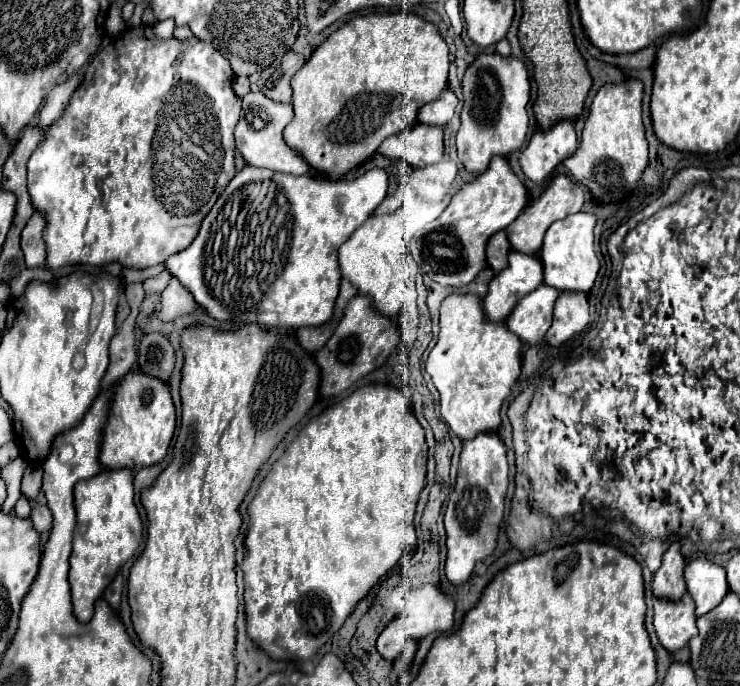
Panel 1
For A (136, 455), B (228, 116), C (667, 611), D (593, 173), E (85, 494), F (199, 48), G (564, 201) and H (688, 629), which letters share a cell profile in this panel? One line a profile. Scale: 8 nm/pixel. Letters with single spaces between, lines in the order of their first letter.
A
B F
C H
D
E
G

